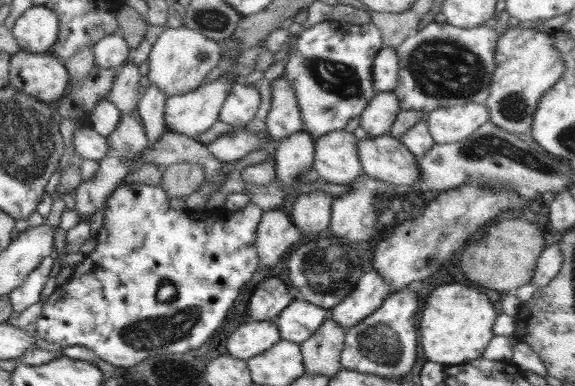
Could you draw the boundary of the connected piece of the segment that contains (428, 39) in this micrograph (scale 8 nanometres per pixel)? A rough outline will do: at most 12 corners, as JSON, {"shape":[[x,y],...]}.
{"shape":[[491,23],[423,24],[396,49],[402,110],[483,104]]}

